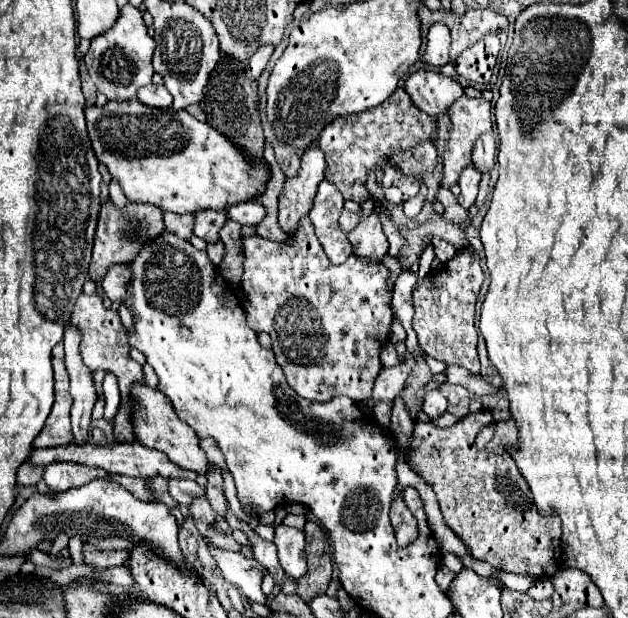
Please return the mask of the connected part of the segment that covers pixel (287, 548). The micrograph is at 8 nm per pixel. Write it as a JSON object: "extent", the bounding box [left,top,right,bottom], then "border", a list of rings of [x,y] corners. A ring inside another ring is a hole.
{"extent":[274,525,308,579],"border":[[[276,525],[274,545],[278,547],[278,559],[282,569],[290,577],[300,579],[308,571],[304,557],[304,533],[296,527]]]}

